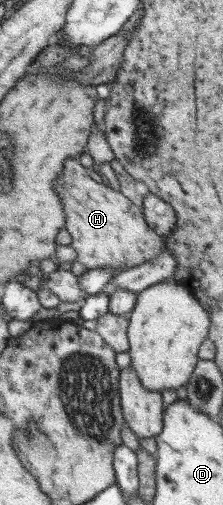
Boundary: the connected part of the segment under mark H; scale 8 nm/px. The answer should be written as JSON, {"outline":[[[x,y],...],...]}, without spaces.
{"outline":[[[70,159],[66,161],[66,169],[58,175],[55,181],[56,193],[61,197],[65,212],[66,212],[66,225],[73,235],[74,249],[77,249],[77,261],[89,269],[98,268],[114,268],[119,273],[133,268],[137,265],[145,264],[147,261],[157,258],[163,253],[165,249],[165,240],[162,235],[149,225],[149,221],[145,218],[145,211],[138,205],[133,205],[132,201],[122,195],[119,191],[114,191],[108,183],[94,176],[90,169],[78,159]]]}

